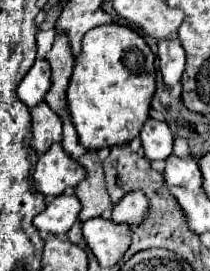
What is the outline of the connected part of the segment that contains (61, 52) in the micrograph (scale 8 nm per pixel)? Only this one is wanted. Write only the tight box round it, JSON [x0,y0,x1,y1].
[45,33,75,119]

